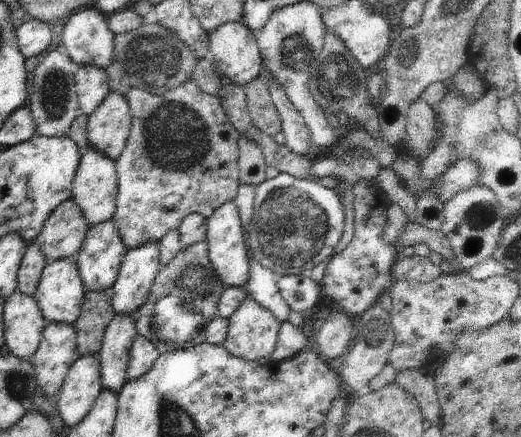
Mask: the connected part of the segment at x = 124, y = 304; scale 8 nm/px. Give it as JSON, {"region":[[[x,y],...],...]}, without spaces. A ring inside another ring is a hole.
{"region":[[[159,242],[145,243],[125,254],[117,279],[107,291],[115,315],[137,316],[160,267]]]}

